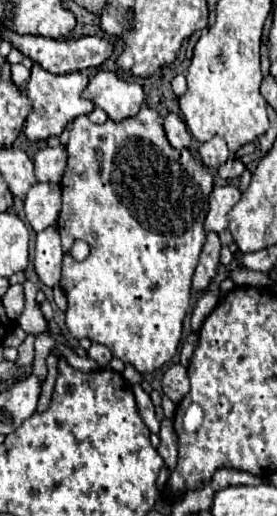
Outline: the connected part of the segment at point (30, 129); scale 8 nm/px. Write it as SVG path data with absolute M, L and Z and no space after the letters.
M34 63L30 81L26 85L26 97L32 103L32 111L26 117L26 125L24 125L26 139L28 141L44 141L48 137L58 137L70 119L88 115L94 109L94 103L82 97L82 91L86 89L88 81L90 81L90 75L86 71L54 75L54 73L44 71L38 63Z

